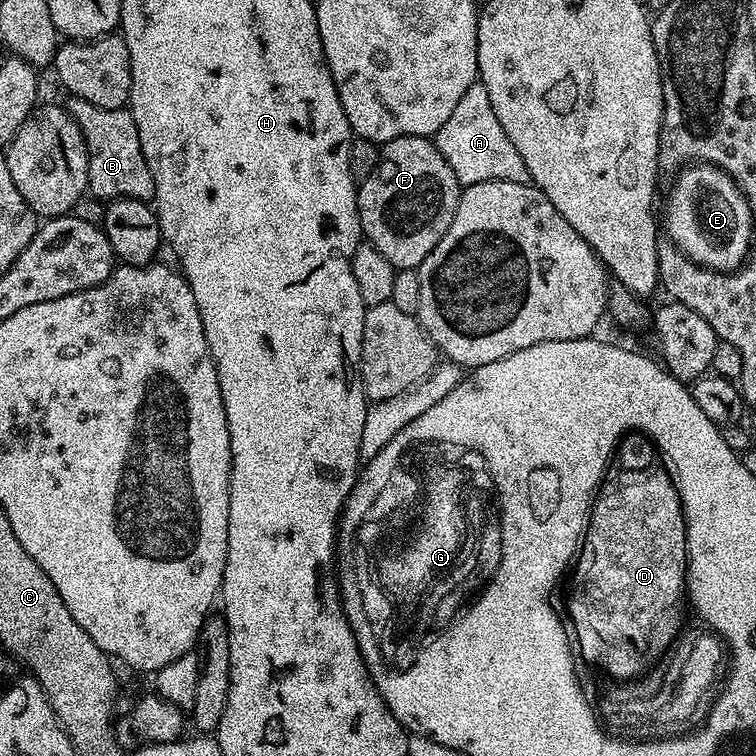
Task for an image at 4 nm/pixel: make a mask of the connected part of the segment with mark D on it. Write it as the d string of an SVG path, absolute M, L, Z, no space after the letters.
M624 448L620 452L616 468L608 476L612 484L604 488L608 496L600 500L600 508L590 509L588 527L570 572L572 589L568 592L566 620L574 633L575 647L588 660L596 660L608 672L616 672L616 676L640 672L672 640L672 632L678 627L680 591L686 587L688 575L688 544L680 495L664 468L668 468L667 458L660 464L656 452L648 452L648 448Z

